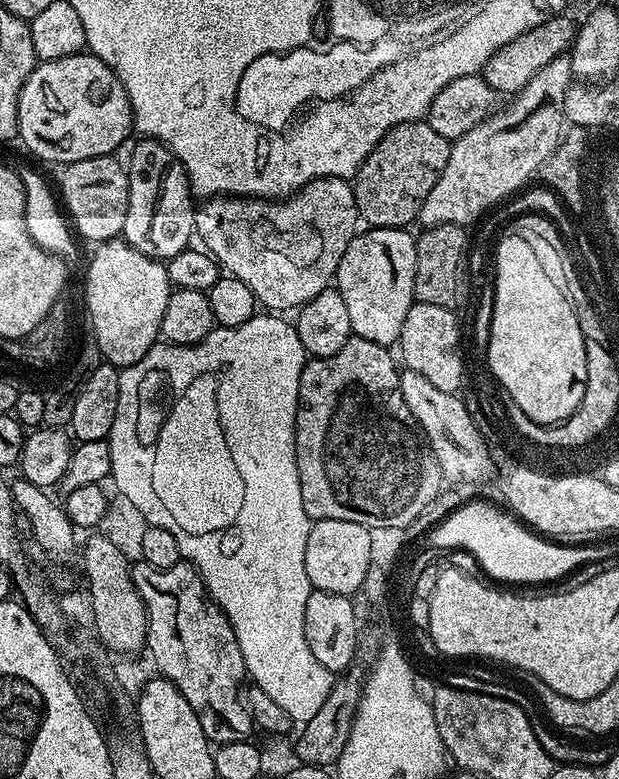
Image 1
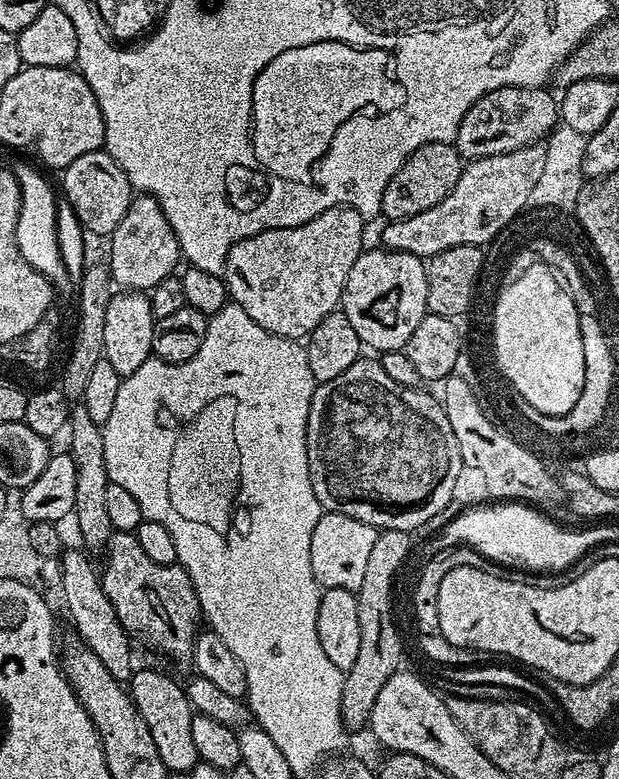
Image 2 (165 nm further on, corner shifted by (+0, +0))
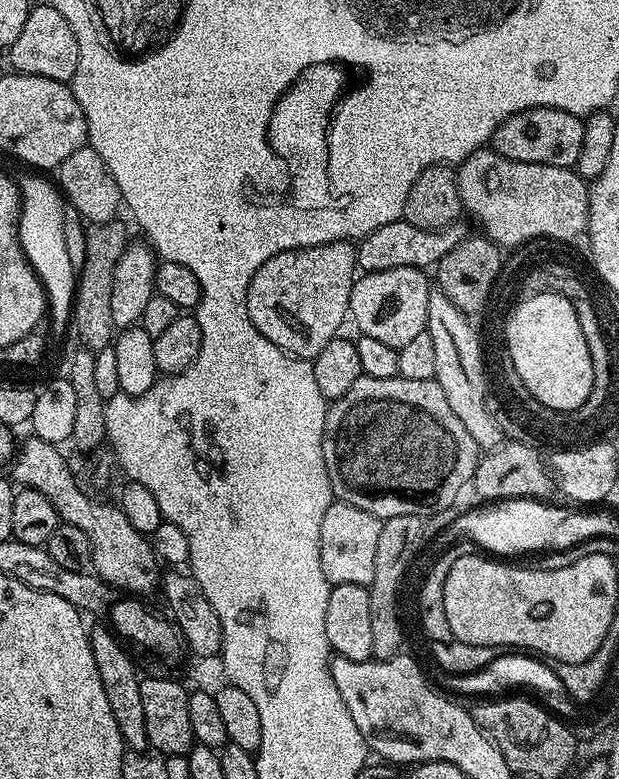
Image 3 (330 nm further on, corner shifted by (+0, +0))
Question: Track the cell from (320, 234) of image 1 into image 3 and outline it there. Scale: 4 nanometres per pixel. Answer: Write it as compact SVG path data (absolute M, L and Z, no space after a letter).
M347 240L330 242L322 246L310 246L298 250L286 250L282 254L274 254L252 275L248 287L248 313L250 322L274 346L290 356L298 356L302 360L315 360L316 356L326 346L326 342L337 339L344 320L349 319L348 303L352 293L352 282L358 275L356 267L356 244Z

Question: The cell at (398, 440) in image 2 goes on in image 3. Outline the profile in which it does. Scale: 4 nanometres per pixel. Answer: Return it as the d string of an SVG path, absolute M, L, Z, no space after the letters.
M393 374L390 378L370 378L360 375L358 382L342 394L342 398L331 401L324 423L324 437L322 438L322 458L326 462L326 474L332 487L332 495L341 504L358 506L358 510L366 510L366 514L374 514L381 522L390 518L398 518L402 514L410 514L421 518L432 516L433 508L444 508L457 503L460 491L469 487L472 475L476 472L476 461L478 459L478 445L474 438L464 431L462 421L458 414L450 407L450 402L446 402L446 394L442 394L442 386L438 386L436 380L411 380L399 374Z

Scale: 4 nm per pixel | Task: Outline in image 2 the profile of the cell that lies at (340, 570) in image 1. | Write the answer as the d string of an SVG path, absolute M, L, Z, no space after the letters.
M321 511L318 526L314 526L314 534L310 534L310 566L321 589L341 588L356 593L366 578L366 565L377 535L377 528L366 522L358 522L358 518L350 518L350 514Z

